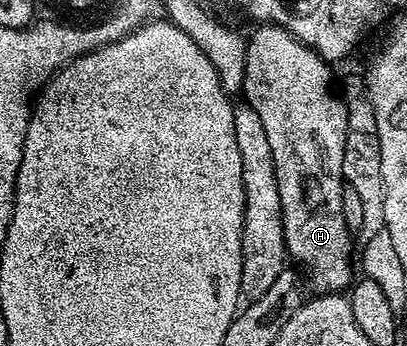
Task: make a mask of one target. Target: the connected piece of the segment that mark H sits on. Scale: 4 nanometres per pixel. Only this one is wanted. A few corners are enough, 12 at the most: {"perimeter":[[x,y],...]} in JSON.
{"perimeter":[[260,23],[242,97],[274,159],[289,258],[353,284],[348,121],[332,69]]}

